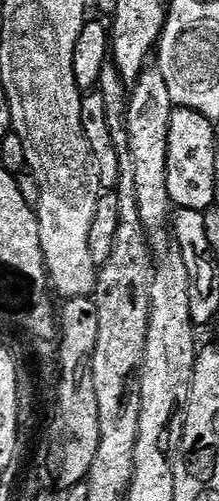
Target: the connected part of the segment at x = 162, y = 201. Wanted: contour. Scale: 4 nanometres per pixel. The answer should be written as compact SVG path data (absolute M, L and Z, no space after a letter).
M151 65L141 72L132 84L127 109L129 145L135 163L139 215L146 231L156 233L164 227L166 230L173 209L167 190L167 138L171 113L175 108L160 67Z

